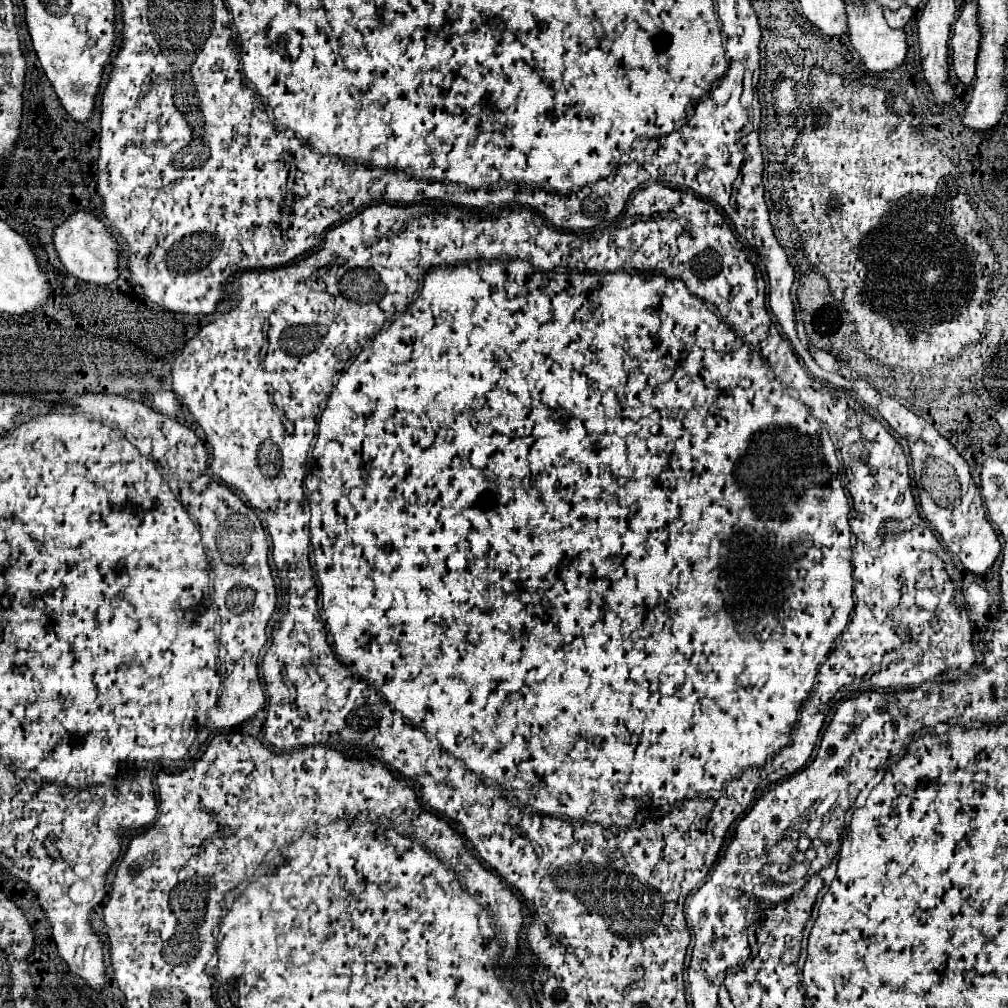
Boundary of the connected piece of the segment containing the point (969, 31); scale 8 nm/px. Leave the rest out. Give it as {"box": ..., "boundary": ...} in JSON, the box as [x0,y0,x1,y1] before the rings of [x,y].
{"box":[952,2,982,86],"boundary":[[[968,2],[962,8],[960,18],[954,24],[952,32],[952,64],[954,72],[966,86],[972,82],[976,72],[976,58],[982,40],[982,30],[978,24],[978,4]]]}

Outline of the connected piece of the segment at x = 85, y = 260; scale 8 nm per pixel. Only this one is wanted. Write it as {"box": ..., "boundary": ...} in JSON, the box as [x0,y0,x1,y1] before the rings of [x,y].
{"box":[52,210,118,284],"boundary":[[[74,210],[60,226],[54,228],[52,242],[60,256],[60,262],[72,276],[76,276],[84,282],[92,282],[92,284],[110,284],[118,278],[116,242],[110,236],[104,222],[100,222],[90,212]]]}

